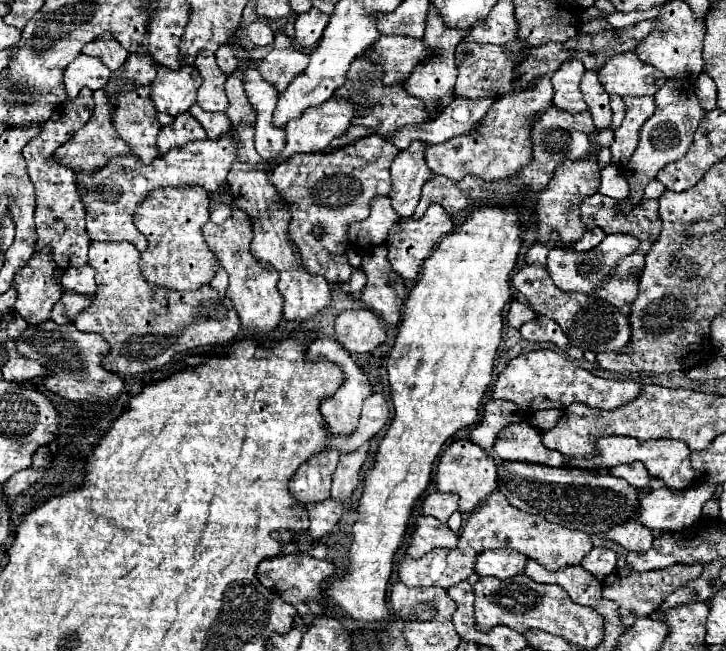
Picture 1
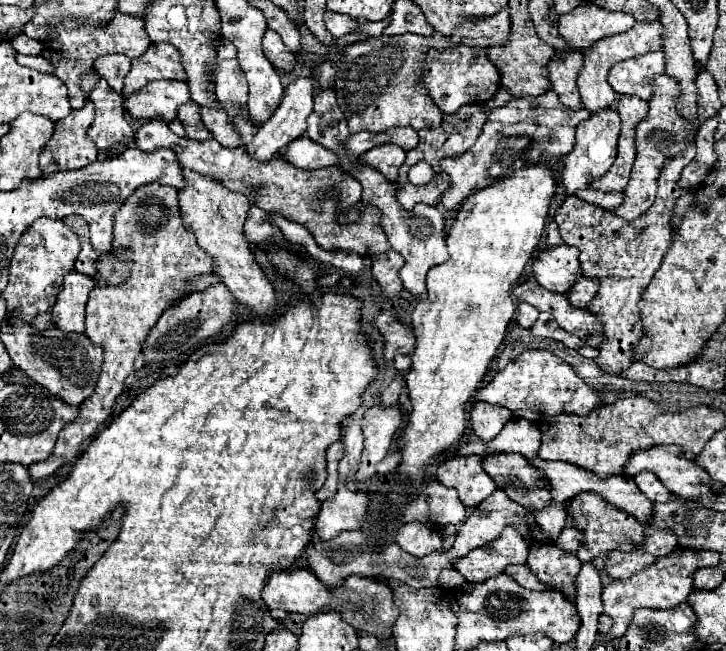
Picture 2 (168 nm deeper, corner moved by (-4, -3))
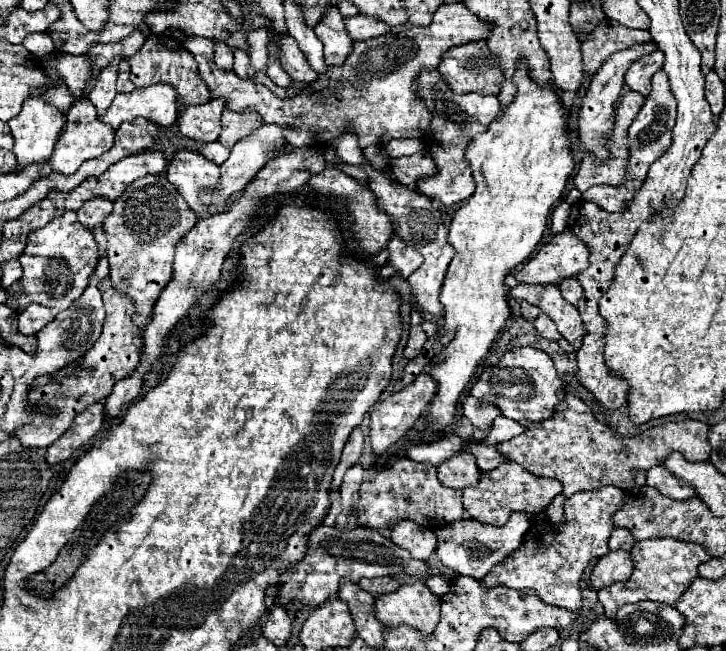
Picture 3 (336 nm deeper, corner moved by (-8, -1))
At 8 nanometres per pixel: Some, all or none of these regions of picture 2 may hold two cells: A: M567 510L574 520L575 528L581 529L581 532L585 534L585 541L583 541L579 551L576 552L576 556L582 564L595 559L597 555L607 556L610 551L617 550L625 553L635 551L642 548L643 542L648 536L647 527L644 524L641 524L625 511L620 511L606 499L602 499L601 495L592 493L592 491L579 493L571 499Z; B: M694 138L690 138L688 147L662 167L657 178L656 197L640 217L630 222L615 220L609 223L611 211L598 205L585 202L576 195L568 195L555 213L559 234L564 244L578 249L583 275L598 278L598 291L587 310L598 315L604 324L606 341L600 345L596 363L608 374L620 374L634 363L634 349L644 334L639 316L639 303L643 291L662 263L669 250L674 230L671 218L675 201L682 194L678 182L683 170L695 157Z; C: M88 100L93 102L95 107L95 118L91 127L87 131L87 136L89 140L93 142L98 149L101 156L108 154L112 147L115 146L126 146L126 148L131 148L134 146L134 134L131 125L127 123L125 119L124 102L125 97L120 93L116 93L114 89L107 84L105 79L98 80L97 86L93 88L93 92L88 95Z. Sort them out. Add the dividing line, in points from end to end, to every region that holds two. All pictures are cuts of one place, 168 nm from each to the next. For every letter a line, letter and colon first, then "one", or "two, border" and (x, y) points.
A: one
B: one
C: one

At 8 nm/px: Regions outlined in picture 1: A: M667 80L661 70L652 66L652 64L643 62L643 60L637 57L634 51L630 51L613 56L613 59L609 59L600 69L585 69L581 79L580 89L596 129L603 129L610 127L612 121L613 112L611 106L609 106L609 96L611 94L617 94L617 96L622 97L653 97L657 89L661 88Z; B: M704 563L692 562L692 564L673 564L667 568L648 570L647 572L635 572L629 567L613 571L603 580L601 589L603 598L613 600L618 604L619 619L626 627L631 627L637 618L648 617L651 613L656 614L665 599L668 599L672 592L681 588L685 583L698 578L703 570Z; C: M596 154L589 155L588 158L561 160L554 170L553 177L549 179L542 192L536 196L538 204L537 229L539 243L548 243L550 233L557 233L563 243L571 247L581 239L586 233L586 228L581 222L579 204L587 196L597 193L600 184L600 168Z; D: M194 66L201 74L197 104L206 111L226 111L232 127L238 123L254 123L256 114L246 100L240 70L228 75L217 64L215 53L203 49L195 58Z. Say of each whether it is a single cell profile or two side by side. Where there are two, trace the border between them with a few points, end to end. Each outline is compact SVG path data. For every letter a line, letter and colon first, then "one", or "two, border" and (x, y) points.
A: two, border (598, 69), (598, 79), (610, 94)
B: one
C: one
D: two, border (227, 75), (224, 83), (224, 92), (228, 100), (226, 110)

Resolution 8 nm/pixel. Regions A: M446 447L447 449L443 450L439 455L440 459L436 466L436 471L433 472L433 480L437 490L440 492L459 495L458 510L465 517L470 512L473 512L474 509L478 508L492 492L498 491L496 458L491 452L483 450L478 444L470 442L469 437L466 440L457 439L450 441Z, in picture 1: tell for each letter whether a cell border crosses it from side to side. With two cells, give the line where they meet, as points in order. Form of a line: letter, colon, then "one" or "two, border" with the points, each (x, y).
A: one

